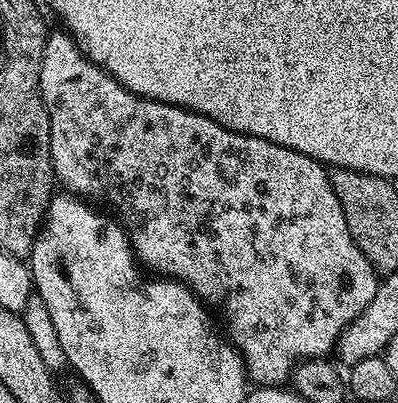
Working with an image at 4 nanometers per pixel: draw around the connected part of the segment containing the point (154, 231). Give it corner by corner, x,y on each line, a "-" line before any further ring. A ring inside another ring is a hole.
50,32
46,36
39,71
41,98
51,127
51,159
56,180
60,184
62,181
66,190
77,195
102,193
109,201
133,201
132,232
145,233
145,261
153,268
150,270
154,274
183,282
206,306
218,305
221,308
221,317
229,328
228,340
241,354
248,380
254,386
284,386
292,378
293,366
297,362
305,360
306,357
328,358
329,352
332,354
336,350
341,332
363,312
371,299
375,299
379,274
367,259
367,255
359,251
355,239
351,239
351,231
347,231
347,219
343,219
343,207
339,199
335,199
335,191
331,191
326,166
279,143
231,131
215,123
215,119
207,115
199,115
178,105
135,95
129,89
124,89
106,69
101,69
86,57
68,32
60,32

